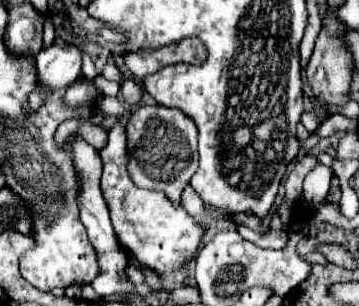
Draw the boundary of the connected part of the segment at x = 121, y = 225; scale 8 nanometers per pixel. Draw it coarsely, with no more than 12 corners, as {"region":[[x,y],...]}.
{"region":[[124,105],[116,117],[102,193],[118,241],[138,263],[164,273],[194,261],[206,225],[126,169]]}

